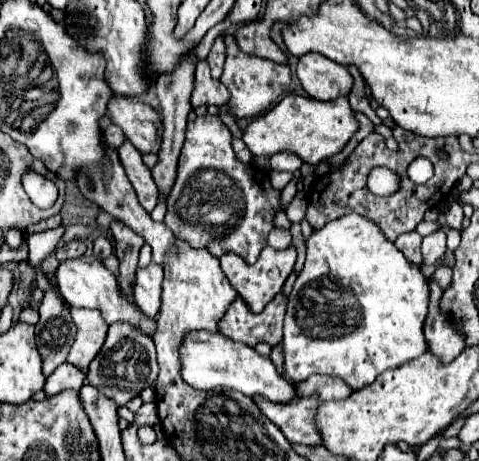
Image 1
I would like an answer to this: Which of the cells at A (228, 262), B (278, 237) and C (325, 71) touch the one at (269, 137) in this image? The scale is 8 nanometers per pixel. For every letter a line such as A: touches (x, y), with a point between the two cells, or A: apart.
A: apart
B: apart
C: touches (327, 100)

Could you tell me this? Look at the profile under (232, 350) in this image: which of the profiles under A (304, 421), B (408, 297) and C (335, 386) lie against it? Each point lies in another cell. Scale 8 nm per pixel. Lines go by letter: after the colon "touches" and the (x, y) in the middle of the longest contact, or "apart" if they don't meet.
A: touches (272, 401)
B: touches (289, 379)
C: touches (296, 390)

